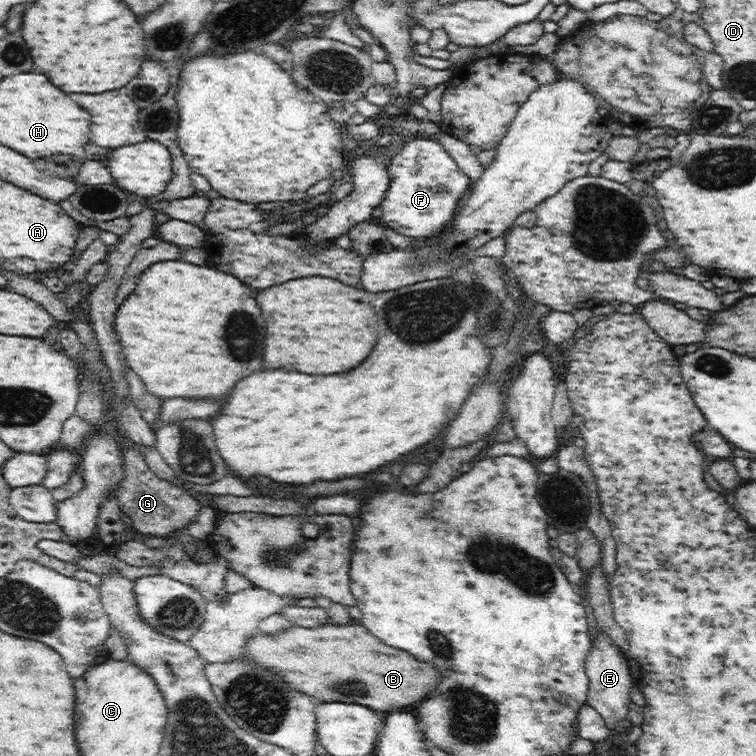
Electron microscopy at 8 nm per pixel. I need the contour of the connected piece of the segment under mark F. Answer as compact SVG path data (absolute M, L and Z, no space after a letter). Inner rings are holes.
M434 136L406 141L403 148L389 160L387 173L390 186L379 204L382 210L379 222L410 238L428 240L450 231L452 220L473 185Z

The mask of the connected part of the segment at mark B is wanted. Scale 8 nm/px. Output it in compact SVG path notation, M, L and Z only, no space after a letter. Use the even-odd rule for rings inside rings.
M360 621L346 626L332 624L320 625L314 628L306 628L300 625L292 625L288 630L276 632L271 636L258 632L250 636L246 651L238 658L254 659L258 665L268 666L280 676L284 676L286 682L290 682L296 690L302 690L314 698L320 698L319 702L345 701L346 704L361 704L379 712L382 716L392 710L404 710L414 702L423 702L428 694L440 684L442 674L434 662L420 662L410 652L392 648L384 642L380 642L376 636L372 636Z

